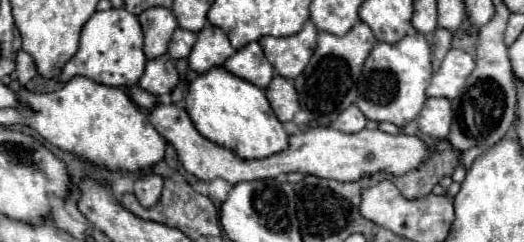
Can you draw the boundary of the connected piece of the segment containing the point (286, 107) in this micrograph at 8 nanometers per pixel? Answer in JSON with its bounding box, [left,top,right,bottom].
[266,76,300,122]

